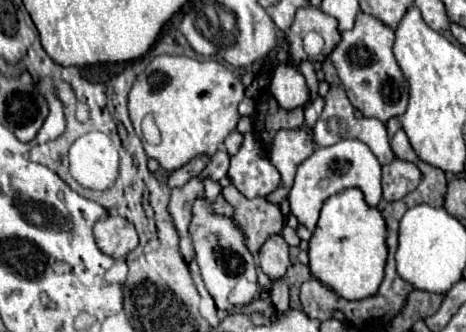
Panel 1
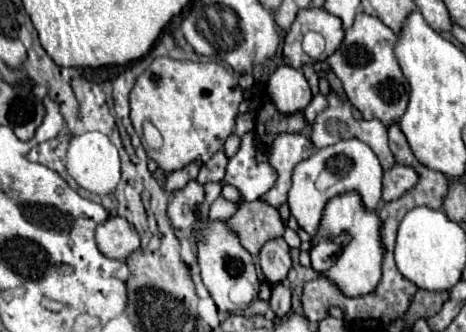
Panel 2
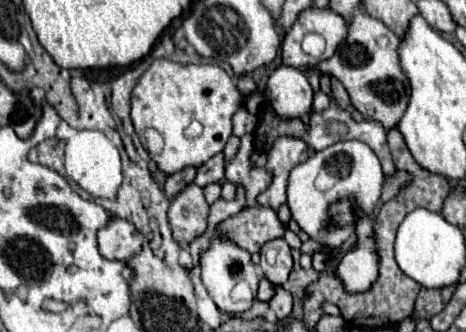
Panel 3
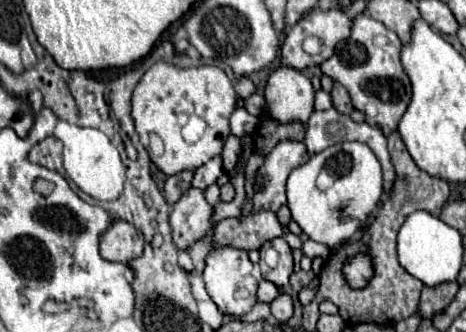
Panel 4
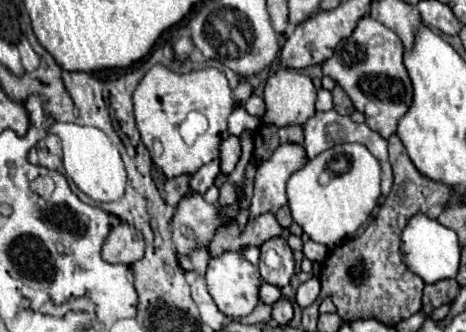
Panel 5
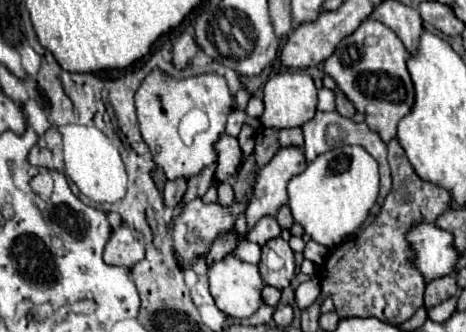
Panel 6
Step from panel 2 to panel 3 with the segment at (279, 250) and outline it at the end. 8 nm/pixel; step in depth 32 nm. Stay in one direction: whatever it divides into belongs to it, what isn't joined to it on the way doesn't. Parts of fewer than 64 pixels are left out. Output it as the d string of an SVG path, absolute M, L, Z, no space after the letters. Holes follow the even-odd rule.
M276 238L276 240L270 240L262 246L260 250L260 268L264 272L264 276L274 284L274 286L280 286L280 284L286 284L288 280L288 274L292 270L292 256L290 256L290 246L284 242L284 238ZM268 250L276 250L276 262L274 264L268 264L266 262L266 252Z

